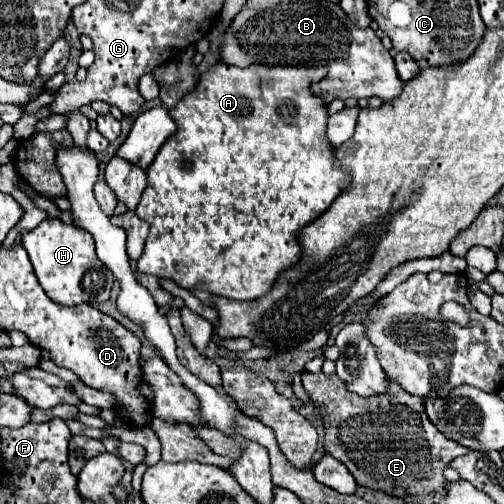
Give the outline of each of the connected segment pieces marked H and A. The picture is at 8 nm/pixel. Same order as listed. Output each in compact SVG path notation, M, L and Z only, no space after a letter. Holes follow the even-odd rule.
M46 218L34 230L22 234L22 246L30 256L38 282L54 302L60 302L64 306L76 306L82 302L92 304L92 302L104 302L110 298L114 276L98 260L94 250L94 240L88 232L74 228L72 224L64 224L60 218ZM86 278L88 280L92 278L94 282L88 282Z
M220 64L216 70L210 70L200 76L200 82L194 92L186 94L178 106L172 112L172 118L178 124L178 132L166 140L166 144L156 154L154 162L148 168L148 186L140 198L140 204L136 206L136 214L150 224L150 232L146 238L144 252L138 260L138 270L146 274L154 274L158 278L174 280L180 288L186 288L190 292L202 290L214 296L224 296L232 300L254 300L272 290L272 284L276 282L278 274L286 268L294 266L300 256L302 248L298 242L298 232L314 222L322 212L328 210L328 206L334 202L334 198L342 192L342 188L350 186L348 176L334 168L334 148L326 140L326 106L320 98L312 96L308 86L310 82L322 80L326 74L326 68L304 68L304 66L250 66L250 68L236 68Z

